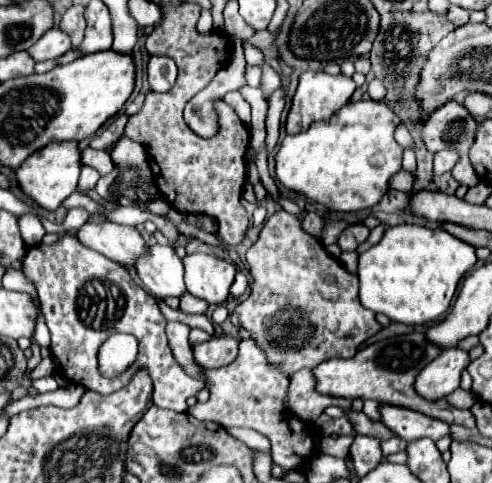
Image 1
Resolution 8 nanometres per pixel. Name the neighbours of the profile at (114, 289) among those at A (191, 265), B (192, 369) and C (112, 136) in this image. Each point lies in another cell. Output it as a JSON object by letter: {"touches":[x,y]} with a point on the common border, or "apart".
{"A":"apart","B":{"touches":[177,361]},"C":"apart"}

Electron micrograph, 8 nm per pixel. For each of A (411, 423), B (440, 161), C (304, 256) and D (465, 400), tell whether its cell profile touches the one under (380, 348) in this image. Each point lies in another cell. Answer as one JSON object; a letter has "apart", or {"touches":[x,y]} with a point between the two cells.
{"A":{"touches":[416,410]},"B":"apart","C":{"touches":[337,357]},"D":{"touches":[456,406]}}

